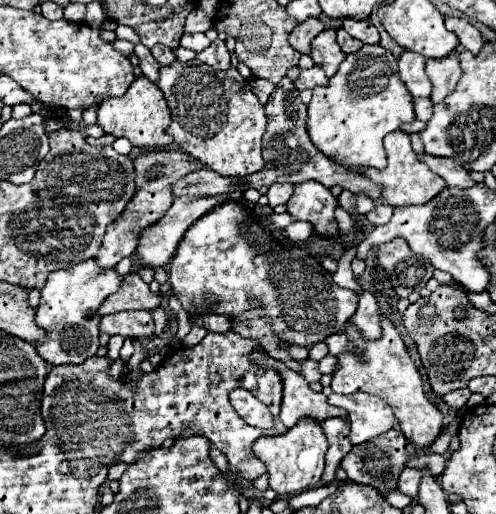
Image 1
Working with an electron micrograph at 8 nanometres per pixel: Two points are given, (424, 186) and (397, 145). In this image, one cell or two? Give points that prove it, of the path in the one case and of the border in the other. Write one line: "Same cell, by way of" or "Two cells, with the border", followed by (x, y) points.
Same cell, by way of (399, 173)

